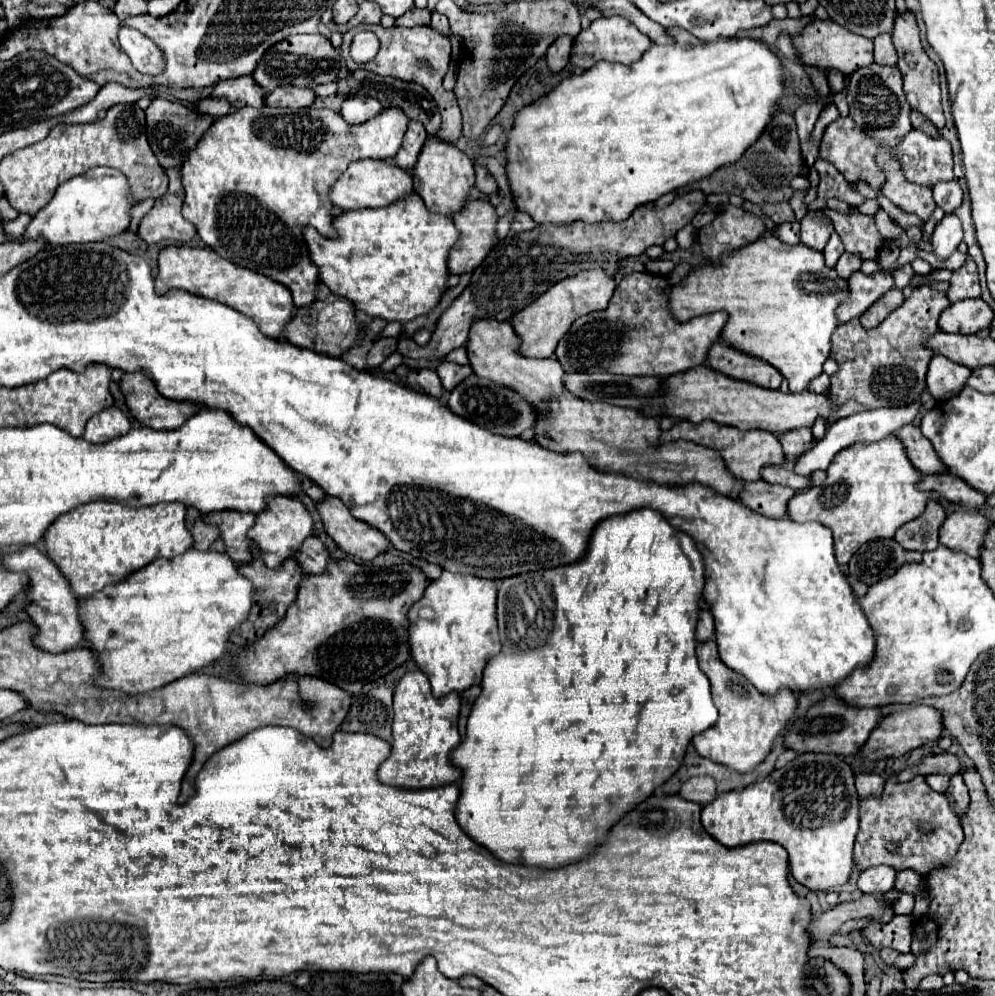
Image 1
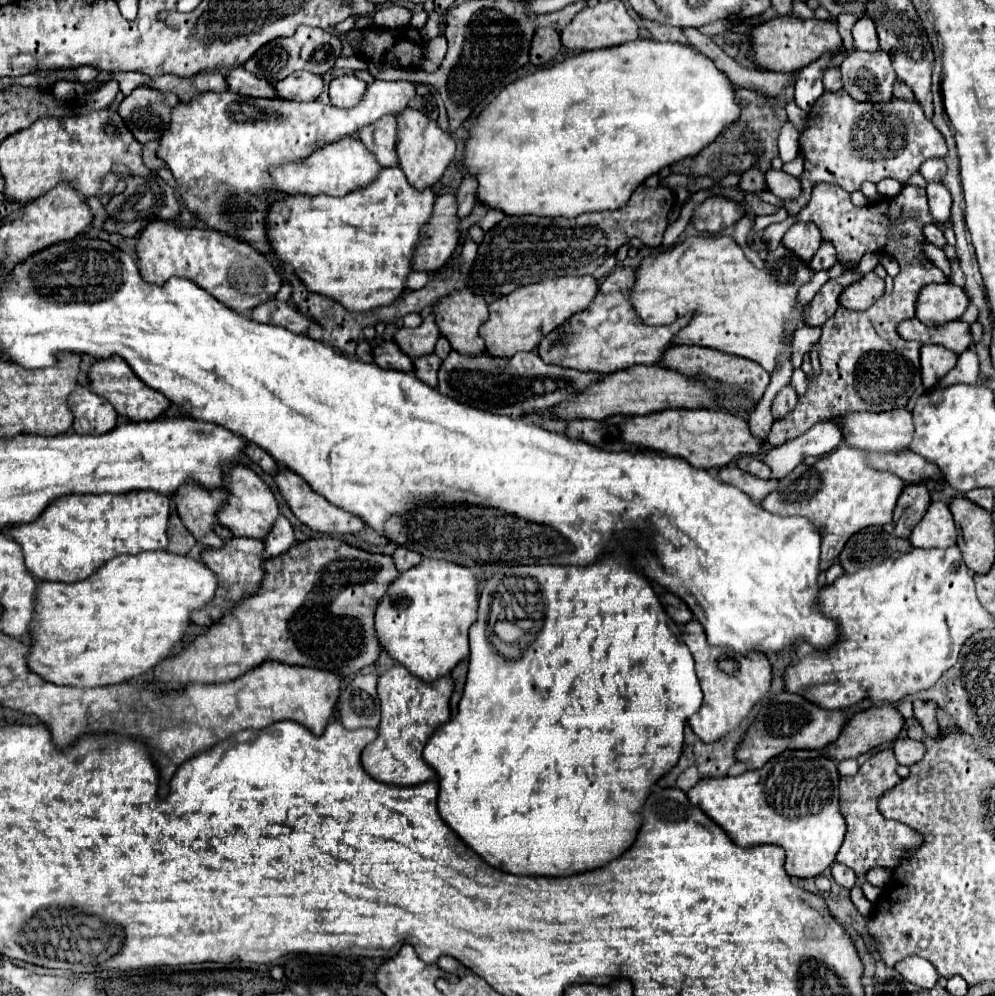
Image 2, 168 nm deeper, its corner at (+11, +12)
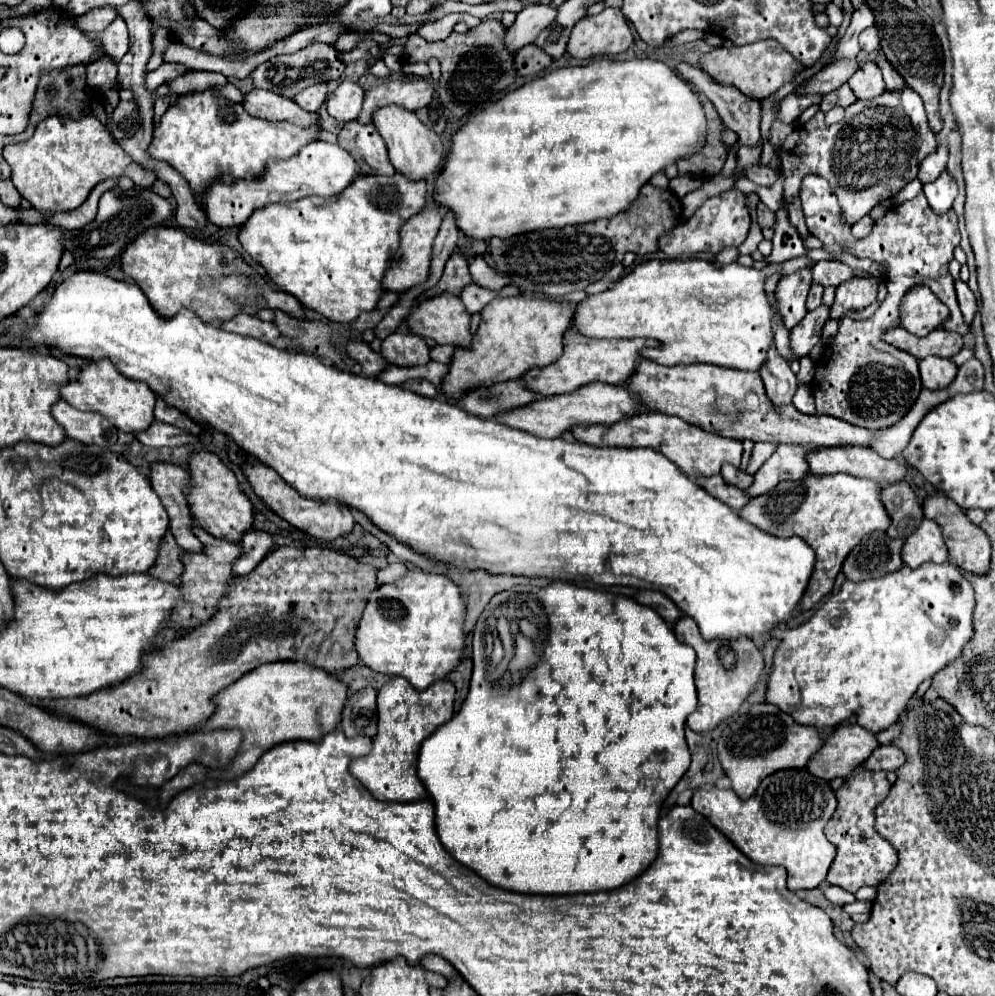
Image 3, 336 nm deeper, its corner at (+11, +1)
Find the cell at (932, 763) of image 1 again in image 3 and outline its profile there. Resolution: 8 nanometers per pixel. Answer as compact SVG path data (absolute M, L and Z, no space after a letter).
M888 745L888 747L878 747L868 761L864 763L866 769L884 769L884 771L898 771L906 763L906 755L900 747Z

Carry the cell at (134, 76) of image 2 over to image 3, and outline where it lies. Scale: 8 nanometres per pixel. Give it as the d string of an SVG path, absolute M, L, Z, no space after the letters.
M188 71L188 73L176 77L165 84L176 95L186 95L188 91L204 91L212 85L224 85L228 79L224 75L208 71Z

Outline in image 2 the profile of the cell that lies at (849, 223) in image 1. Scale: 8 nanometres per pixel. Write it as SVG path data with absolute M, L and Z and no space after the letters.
M818 182L812 188L812 198L810 202L800 210L798 220L802 222L814 222L822 234L824 242L834 244L836 248L836 258L840 262L859 262L866 253L888 252L890 256L894 256L900 264L900 274L894 278L894 290L890 294L882 294L868 310L864 312L854 312L848 308L838 308L836 314L832 318L826 320L826 324L822 326L822 336L818 340L820 344L820 374L814 378L814 382L810 382L808 386L808 394L804 398L798 400L796 410L792 410L792 414L784 416L782 420L776 420L768 442L772 446L780 446L784 442L788 442L790 438L796 438L800 434L804 434L806 430L810 430L816 422L824 422L824 420L832 420L840 414L846 412L858 412L858 410L868 410L868 412L888 412L894 408L904 408L910 400L910 396L916 392L916 388L922 384L920 380L920 342L906 342L896 334L896 326L898 322L912 318L914 316L914 302L918 296L920 286L930 284L930 282L946 282L946 276L940 268L936 268L932 264L932 260L928 260L928 256L924 254L924 234L922 228L926 224L936 224L932 222L932 214L928 210L928 200L926 200L926 190L918 188L918 186L904 186L902 192L894 198L882 198L870 206L858 208L850 202L850 196L846 190L842 190L836 184L828 184L828 182Z

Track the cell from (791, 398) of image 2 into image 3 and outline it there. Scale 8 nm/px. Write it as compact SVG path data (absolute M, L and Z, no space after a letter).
M772 347L772 357L768 357L768 365L760 369L760 377L766 385L768 399L780 407L780 405L790 405L794 399L794 393L798 389L798 379L792 373L788 361L784 361L776 349Z

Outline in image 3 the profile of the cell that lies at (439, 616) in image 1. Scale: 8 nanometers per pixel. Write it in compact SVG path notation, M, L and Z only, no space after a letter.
M408 571L402 579L380 585L368 599L356 649L364 665L378 673L400 675L416 689L426 689L434 681L446 679L462 661L466 647L464 635L466 599L460 587L446 575Z

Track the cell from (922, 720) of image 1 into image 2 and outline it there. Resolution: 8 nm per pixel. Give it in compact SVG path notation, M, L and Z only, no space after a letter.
M884 704L884 706L874 706L874 708L868 708L864 712L858 712L854 714L848 724L844 724L840 736L836 742L828 744L822 754L826 758L832 758L834 762L842 762L842 760L848 760L848 758L858 758L860 754L866 754L874 748L880 748L882 744L890 744L898 738L900 730L902 730L902 724L904 724L904 718L902 714L890 706L890 704Z

